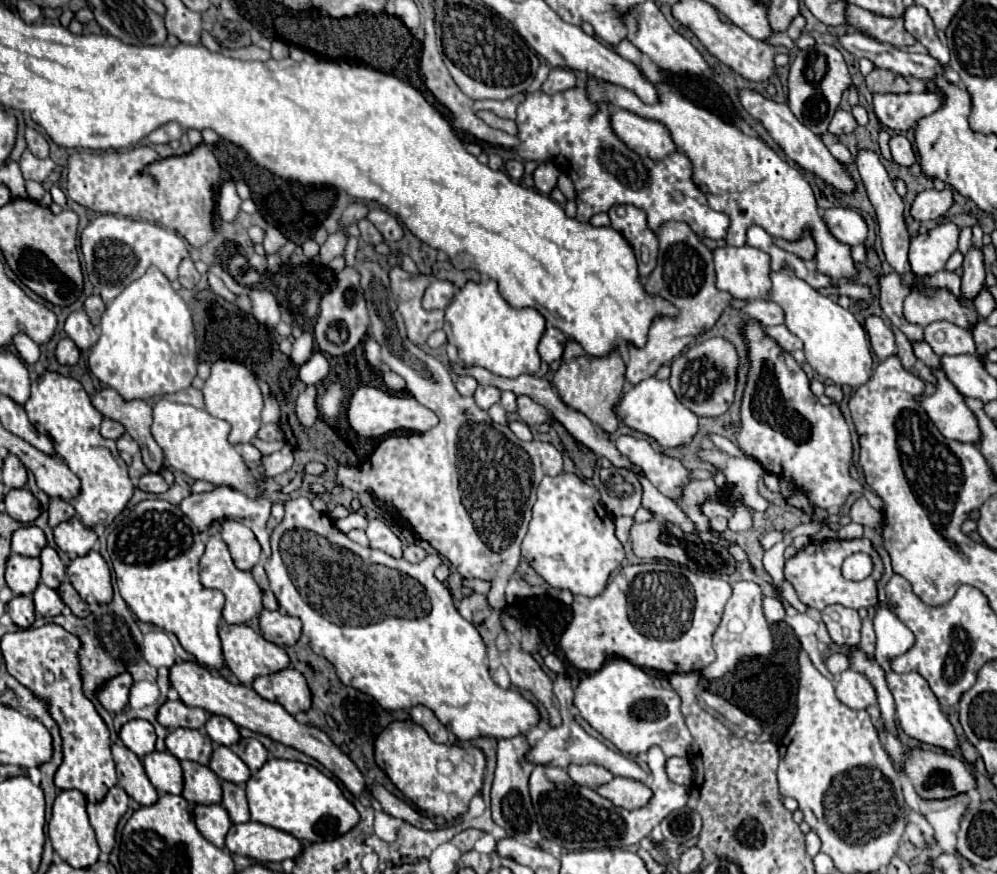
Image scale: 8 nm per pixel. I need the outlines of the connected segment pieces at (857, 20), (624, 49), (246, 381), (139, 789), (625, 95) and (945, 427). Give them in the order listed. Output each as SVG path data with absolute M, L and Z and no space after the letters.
M845 2L845 22L847 26L879 40L879 42L887 42L893 44L897 48L903 46L911 46L917 40L905 30L903 26L903 16L899 18L889 18L889 16L881 16L875 12L869 12L865 8L859 8L855 4Z
M623 40L619 46L615 46L615 52L617 52L619 56L623 56L625 60L633 62L633 64L641 70L641 64L639 64L639 56L641 56L641 52L639 52L629 40Z
M217 360L211 366L211 376L205 380L203 396L205 396L205 410L211 416L221 418L231 424L231 434L229 434L231 444L249 442L261 428L263 396L257 386L255 374L247 366L243 366L239 362L231 362L231 360Z
M113 746L113 758L117 764L119 786L141 806L151 806L157 802L159 794L149 782L141 758L137 758L125 746Z
M595 76L587 78L585 88L589 100L595 104L605 102L613 108L623 108L641 118L655 120L667 126L677 150L689 158L693 182L707 196L707 204L713 210L727 212L727 216L731 216L731 228L727 234L729 246L743 246L745 232L753 224L761 226L773 238L785 240L797 240L805 232L805 228L811 228L811 234L817 242L817 270L829 274L833 280L855 278L857 268L851 258L851 248L839 244L827 232L827 226L817 214L817 204L811 186L763 140L747 136L735 124L729 124L721 120L721 116L695 106L687 98L675 94L673 90L659 92L659 100L655 104L645 104L635 92L605 80L597 80Z
M917 342L917 344L913 344L913 348L915 348L915 356L919 360L923 360L931 368L931 374L937 378L937 388L935 388L933 394L927 394L927 396L921 394L921 396L917 396L919 406L927 412L927 416L931 418L931 422L937 426L937 430L945 438L959 440L959 442L979 442L979 426L975 424L975 416L971 416L971 410L963 402L963 396L957 392L957 388L947 380L945 372L941 370L941 358L931 350L931 346L927 342Z

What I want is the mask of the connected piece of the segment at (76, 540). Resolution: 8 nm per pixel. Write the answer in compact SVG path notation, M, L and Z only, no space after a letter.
M71 518L55 528L55 544L69 556L85 556L93 550L97 532L83 528L79 518Z

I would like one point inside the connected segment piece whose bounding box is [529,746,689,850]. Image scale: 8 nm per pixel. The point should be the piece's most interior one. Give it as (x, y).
(574, 817)

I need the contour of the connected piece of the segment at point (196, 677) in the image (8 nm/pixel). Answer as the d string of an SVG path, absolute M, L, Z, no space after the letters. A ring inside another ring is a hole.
M177 662L175 668L171 668L171 686L179 692L181 702L185 702L187 706L197 706L197 708L207 710L209 714L225 716L225 718L233 720L239 728L247 728L251 732L269 736L275 742L281 742L285 746L291 746L295 750L315 758L319 764L323 764L327 770L331 770L347 786L347 790L355 796L359 796L361 792L367 792L367 780L363 778L359 768L355 768L355 764L351 764L351 758L343 756L343 752L339 752L339 748L335 748L335 744L331 744L331 740L325 732L319 732L319 728L311 728L311 726L297 722L289 712L285 712L283 706L263 700L249 686L233 686L223 676L213 676L205 666L197 664L197 662Z

